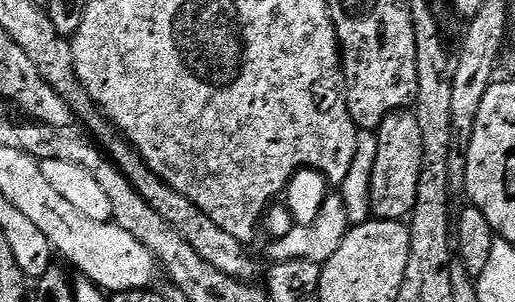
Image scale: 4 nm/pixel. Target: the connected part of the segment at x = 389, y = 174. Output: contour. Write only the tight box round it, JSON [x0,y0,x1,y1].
[371,110,423,220]

